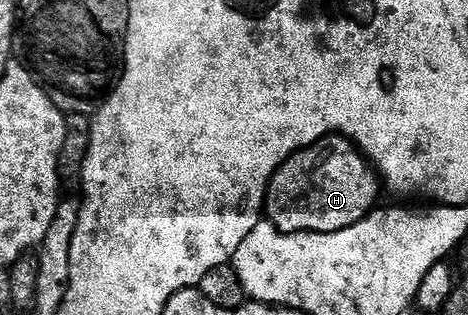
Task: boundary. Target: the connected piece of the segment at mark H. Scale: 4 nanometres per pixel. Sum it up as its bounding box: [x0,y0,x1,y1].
[265,135,381,233]

